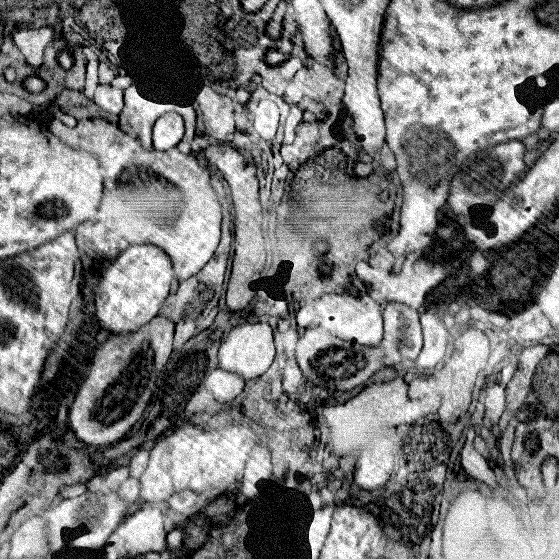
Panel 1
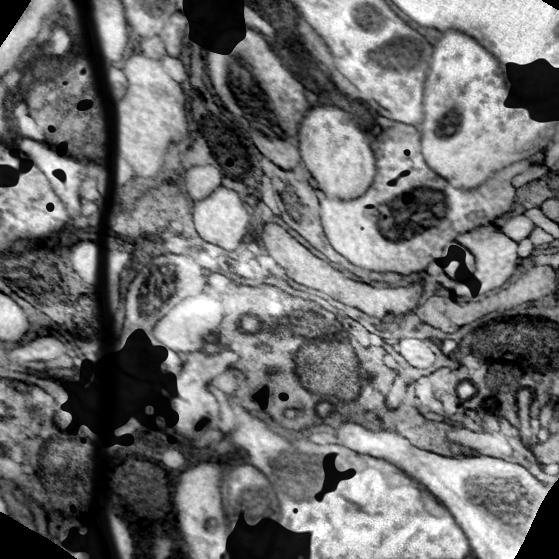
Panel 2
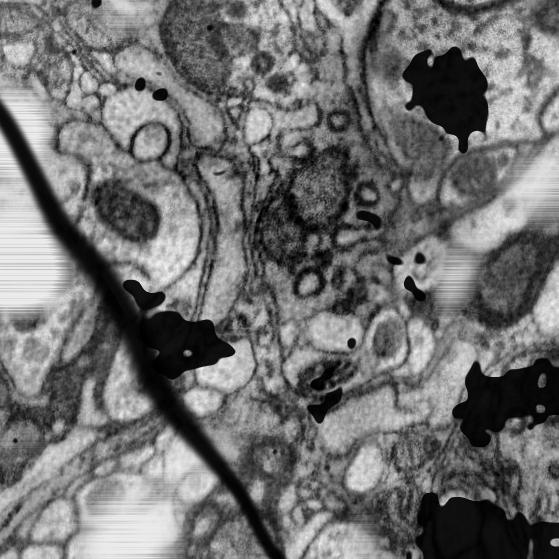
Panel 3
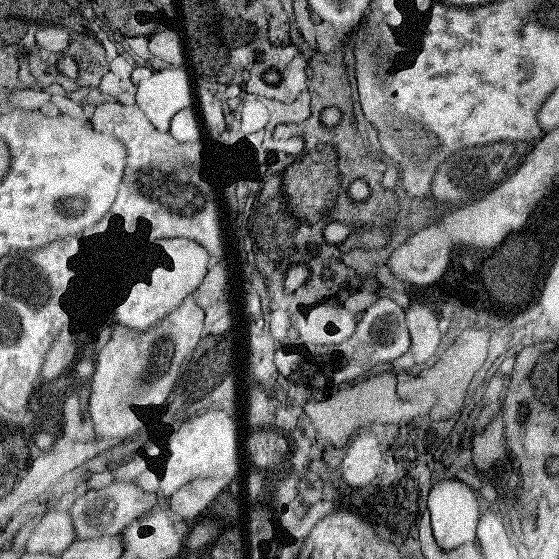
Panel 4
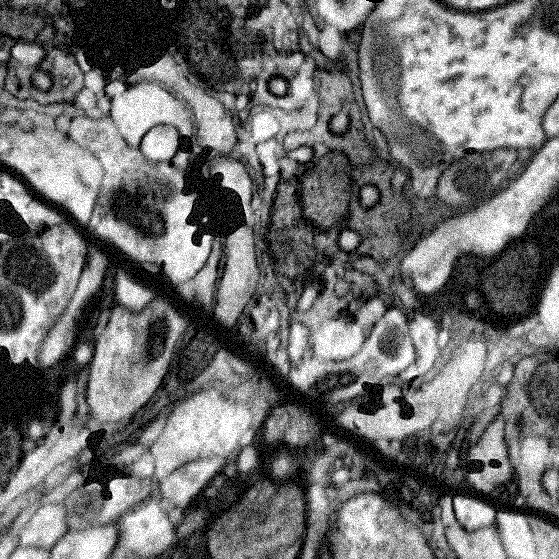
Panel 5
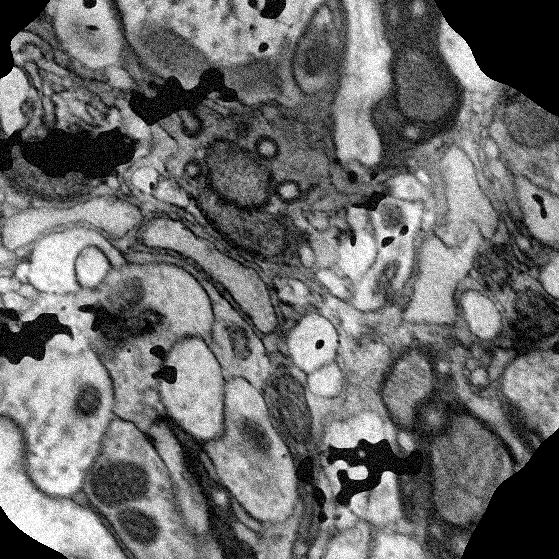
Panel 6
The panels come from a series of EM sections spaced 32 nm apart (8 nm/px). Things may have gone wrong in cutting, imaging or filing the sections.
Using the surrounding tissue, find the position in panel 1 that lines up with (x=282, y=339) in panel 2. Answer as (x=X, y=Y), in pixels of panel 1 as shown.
(x=322, y=237)

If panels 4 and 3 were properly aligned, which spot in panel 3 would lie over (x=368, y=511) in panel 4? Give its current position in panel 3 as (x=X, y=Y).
(x=371, y=518)

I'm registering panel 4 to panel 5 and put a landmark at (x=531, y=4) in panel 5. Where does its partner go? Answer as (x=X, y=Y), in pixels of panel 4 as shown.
(x=527, y=0)

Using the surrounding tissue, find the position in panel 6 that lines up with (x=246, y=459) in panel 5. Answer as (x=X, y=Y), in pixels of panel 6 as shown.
(x=406, y=442)

